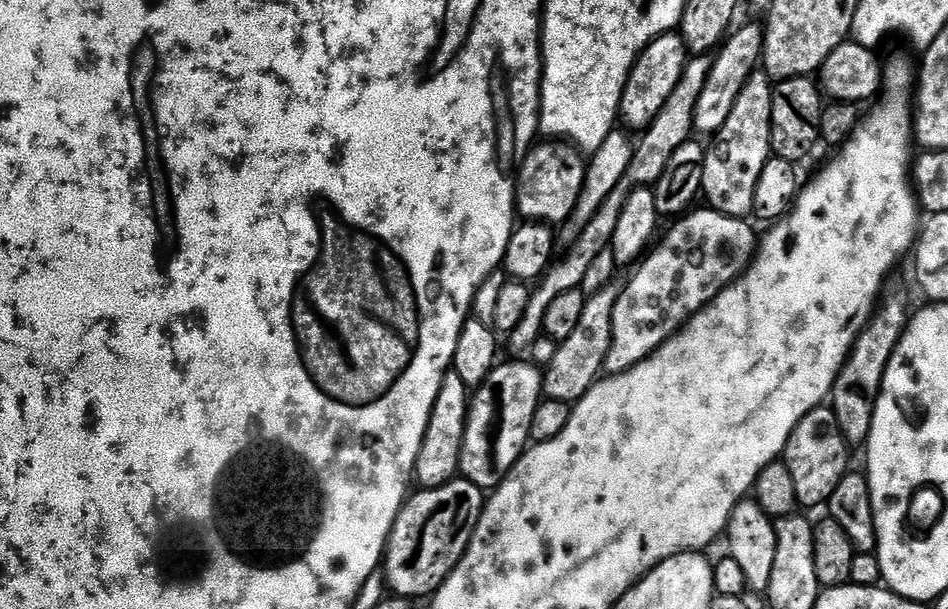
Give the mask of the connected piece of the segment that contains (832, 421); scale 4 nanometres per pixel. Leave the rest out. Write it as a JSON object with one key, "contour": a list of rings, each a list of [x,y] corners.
{"contour":[[[828,406],[811,408],[801,415],[793,424],[791,432],[787,433],[785,440],[788,441],[784,444],[782,456],[782,463],[788,467],[794,484],[794,494],[801,505],[816,504],[820,499],[821,503],[850,468],[848,464],[850,444],[841,432],[832,409]]]}

